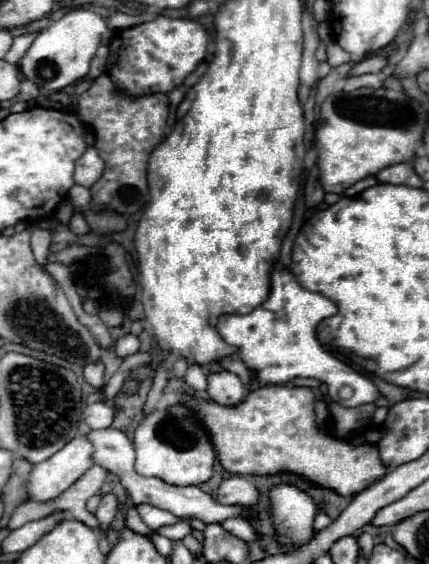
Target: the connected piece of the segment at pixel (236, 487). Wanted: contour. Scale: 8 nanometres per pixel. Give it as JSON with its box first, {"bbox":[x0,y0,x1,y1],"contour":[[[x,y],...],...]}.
{"bbox":[217,476,259,506],"contour":[[[231,476],[221,482],[217,500],[221,504],[243,504],[243,506],[253,506],[259,502],[259,490],[255,482],[251,482],[245,476]]]}

